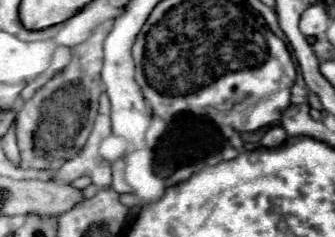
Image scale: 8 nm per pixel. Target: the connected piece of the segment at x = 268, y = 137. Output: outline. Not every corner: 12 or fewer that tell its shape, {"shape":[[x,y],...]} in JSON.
{"shape":[[280,125],[270,127],[262,137],[262,147],[274,149],[288,139]]}

